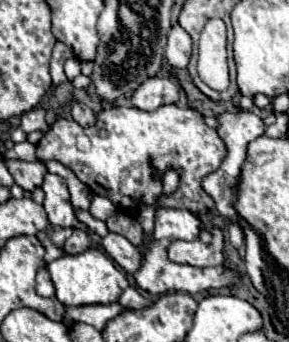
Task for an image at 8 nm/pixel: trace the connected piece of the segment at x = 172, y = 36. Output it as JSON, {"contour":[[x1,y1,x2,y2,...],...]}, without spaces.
{"contour":[[175,24,171,28,171,32,169,32,165,58,167,58,167,62,173,68,187,68,187,64,189,64,189,58,191,58,191,38,179,24]]}

